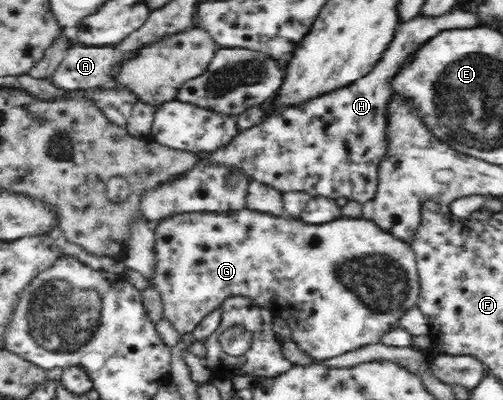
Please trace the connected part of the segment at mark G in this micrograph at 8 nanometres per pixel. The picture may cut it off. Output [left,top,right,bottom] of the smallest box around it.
[151,209,420,357]

